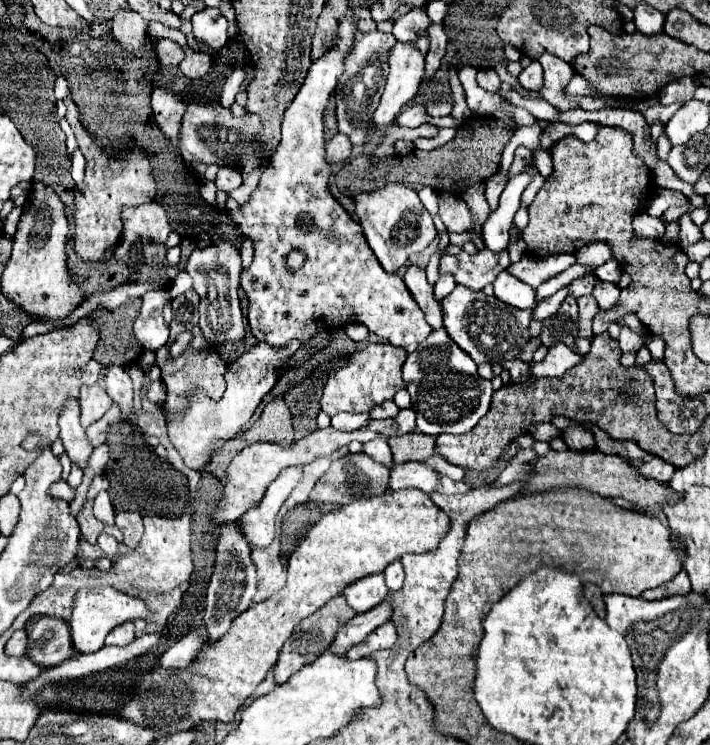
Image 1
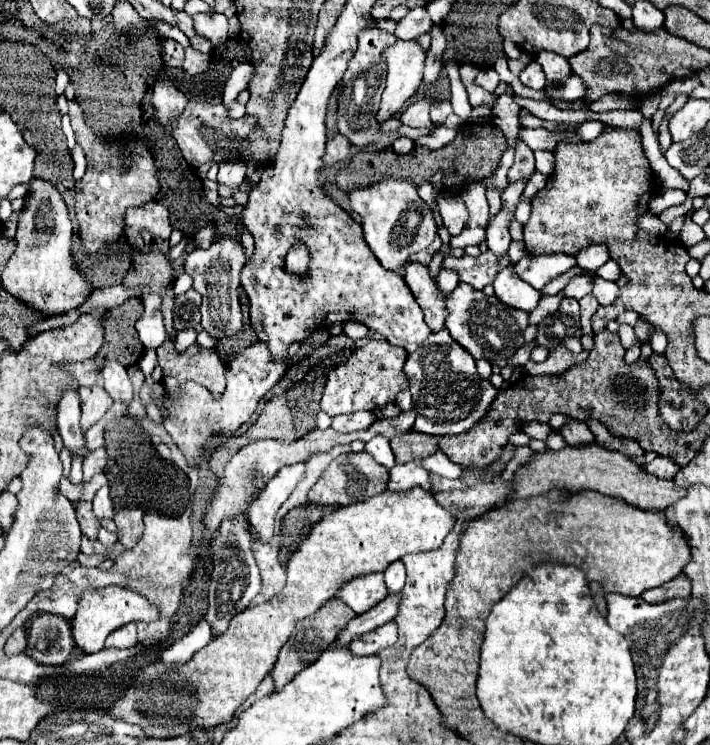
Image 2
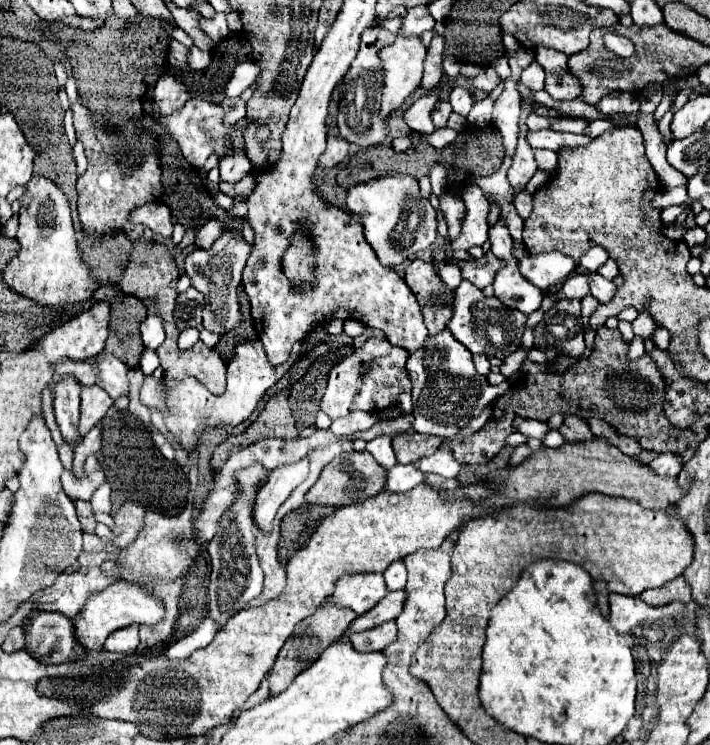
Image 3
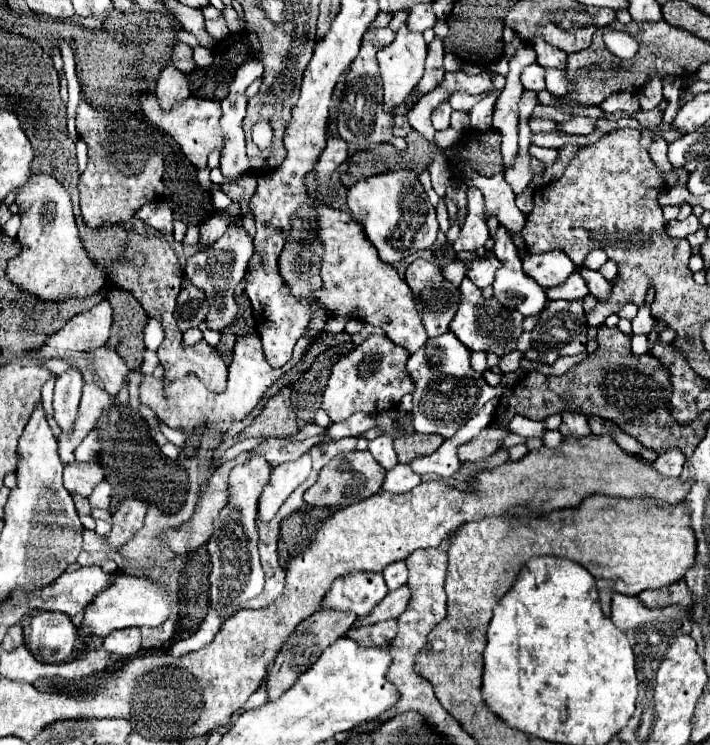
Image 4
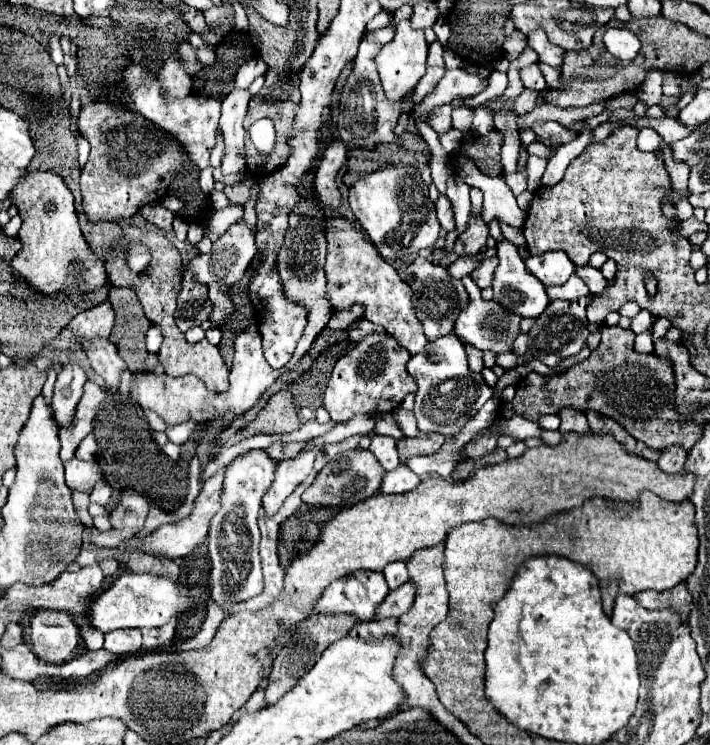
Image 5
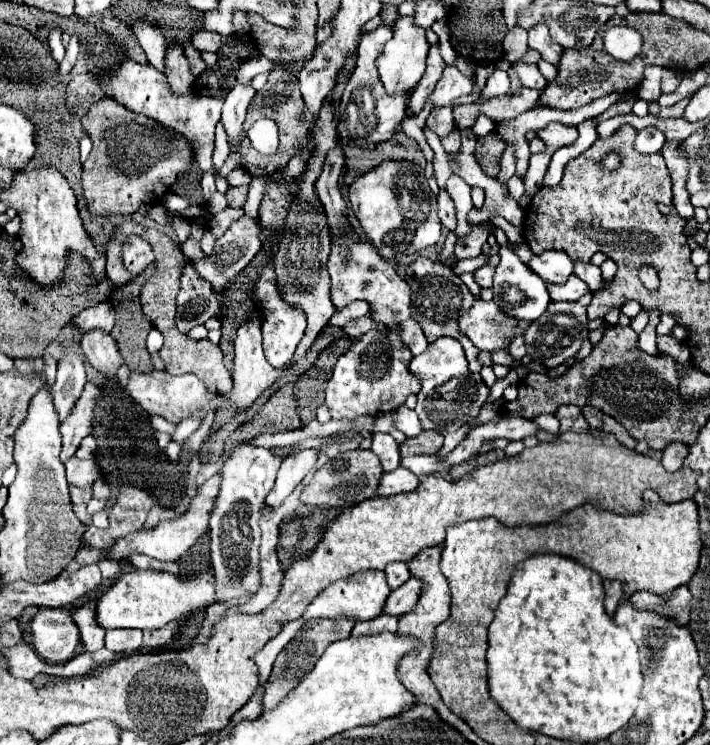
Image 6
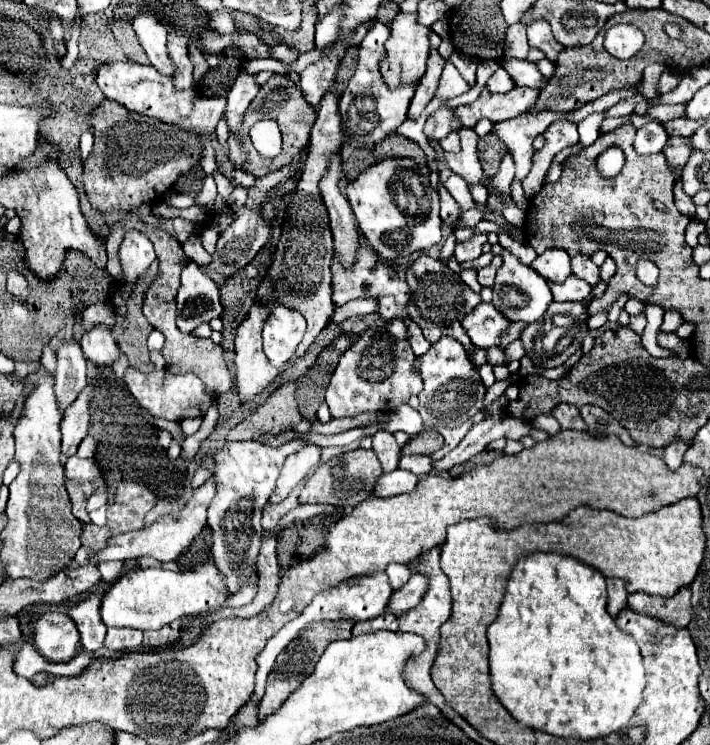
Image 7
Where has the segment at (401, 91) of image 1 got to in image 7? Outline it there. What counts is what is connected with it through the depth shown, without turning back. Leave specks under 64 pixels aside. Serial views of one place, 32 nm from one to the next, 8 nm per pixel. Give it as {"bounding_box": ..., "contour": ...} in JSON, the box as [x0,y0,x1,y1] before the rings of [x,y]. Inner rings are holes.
{"bounding_box":[382,10,432,88],"contour":[[[402,10],[388,24],[388,28],[390,28],[390,38],[386,40],[388,56],[382,62],[382,72],[384,72],[384,78],[386,78],[388,86],[392,88],[392,86],[416,82],[418,78],[424,76],[424,70],[426,70],[426,60],[430,56],[430,34],[432,34],[432,28],[430,26],[422,26],[418,22],[416,12],[402,12]]]}

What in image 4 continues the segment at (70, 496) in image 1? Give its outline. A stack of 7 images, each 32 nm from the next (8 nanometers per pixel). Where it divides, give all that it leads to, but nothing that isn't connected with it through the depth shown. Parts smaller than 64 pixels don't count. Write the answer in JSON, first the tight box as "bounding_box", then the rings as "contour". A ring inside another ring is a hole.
{"bounding_box":[64,462,104,496],"contour":[[[70,462],[64,468],[64,486],[68,492],[90,496],[94,486],[104,478],[104,472],[98,464],[92,462]]]}

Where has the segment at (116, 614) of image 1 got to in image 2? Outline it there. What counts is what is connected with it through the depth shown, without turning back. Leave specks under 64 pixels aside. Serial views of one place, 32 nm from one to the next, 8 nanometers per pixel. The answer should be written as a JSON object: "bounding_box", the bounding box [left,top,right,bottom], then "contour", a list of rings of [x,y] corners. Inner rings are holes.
{"bounding_box":[72,586,160,652],"contour":[[[106,586],[102,590],[88,590],[84,592],[84,600],[80,602],[80,608],[72,622],[72,634],[76,640],[76,646],[84,652],[98,652],[104,646],[104,640],[110,632],[116,628],[122,628],[130,622],[156,622],[160,618],[160,610],[154,602],[150,602],[146,596],[142,596],[136,590],[130,590],[126,586]]]}

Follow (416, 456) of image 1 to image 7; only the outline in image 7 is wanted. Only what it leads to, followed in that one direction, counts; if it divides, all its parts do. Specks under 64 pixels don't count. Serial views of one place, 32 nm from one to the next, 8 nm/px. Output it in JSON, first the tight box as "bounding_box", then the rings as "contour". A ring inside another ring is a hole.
{"bounding_box":[402,430,444,454],"contour":[[[424,430],[414,436],[402,450],[402,454],[432,454],[444,446],[444,438],[434,430]]]}

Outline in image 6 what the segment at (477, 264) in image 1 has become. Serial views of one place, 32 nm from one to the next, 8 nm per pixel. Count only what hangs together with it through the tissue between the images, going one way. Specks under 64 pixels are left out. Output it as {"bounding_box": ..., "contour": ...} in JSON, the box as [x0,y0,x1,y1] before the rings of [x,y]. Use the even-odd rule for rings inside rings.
{"bounding_box":[474,254,500,288],"contour":[[[492,254],[492,256],[490,256],[490,260],[488,260],[488,264],[486,264],[486,266],[482,266],[482,268],[478,268],[478,270],[474,272],[476,282],[478,282],[482,288],[492,286],[492,278],[494,278],[494,270],[496,270],[498,262],[500,262],[500,256],[498,256],[498,254]]]}

